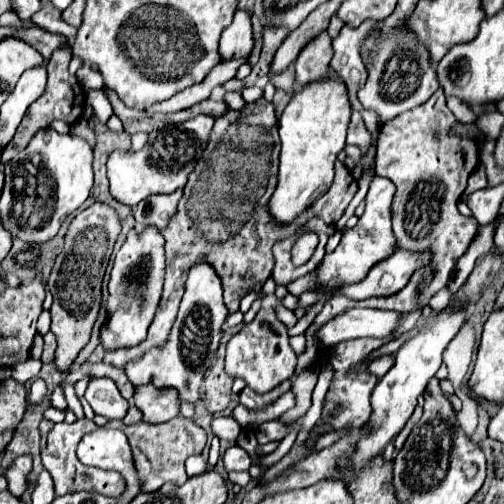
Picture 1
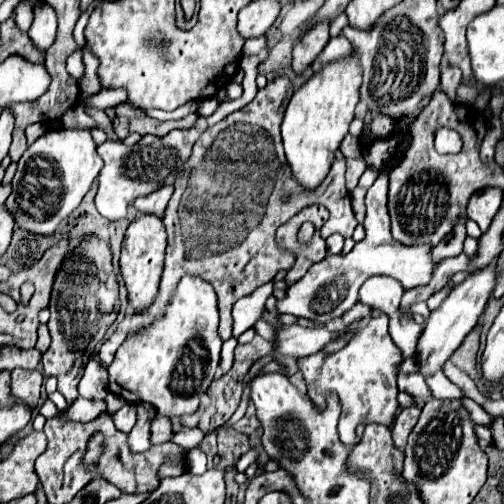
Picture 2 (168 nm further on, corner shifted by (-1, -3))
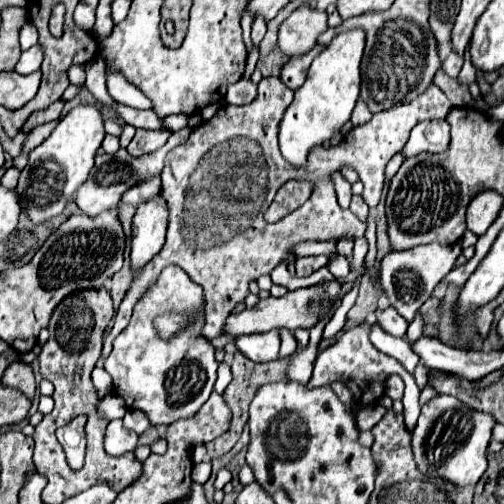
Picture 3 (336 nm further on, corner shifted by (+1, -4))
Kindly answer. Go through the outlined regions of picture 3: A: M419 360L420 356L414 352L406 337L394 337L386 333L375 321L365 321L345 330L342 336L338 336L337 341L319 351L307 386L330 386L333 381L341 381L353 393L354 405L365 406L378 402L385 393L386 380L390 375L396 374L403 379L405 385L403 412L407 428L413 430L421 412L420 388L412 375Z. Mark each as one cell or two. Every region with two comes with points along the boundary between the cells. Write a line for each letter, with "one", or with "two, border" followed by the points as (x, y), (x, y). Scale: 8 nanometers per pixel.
A: two, border (370, 321), (369, 340), (381, 352), (395, 358), (411, 374)

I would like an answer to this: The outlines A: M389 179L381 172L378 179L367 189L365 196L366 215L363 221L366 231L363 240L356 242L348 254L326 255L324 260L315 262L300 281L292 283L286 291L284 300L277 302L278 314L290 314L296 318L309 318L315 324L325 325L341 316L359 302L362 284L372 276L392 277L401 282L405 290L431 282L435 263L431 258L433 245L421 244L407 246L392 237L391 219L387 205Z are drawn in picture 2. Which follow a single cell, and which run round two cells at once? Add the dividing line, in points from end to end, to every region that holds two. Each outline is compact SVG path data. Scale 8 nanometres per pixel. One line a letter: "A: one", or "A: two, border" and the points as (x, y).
A: one

